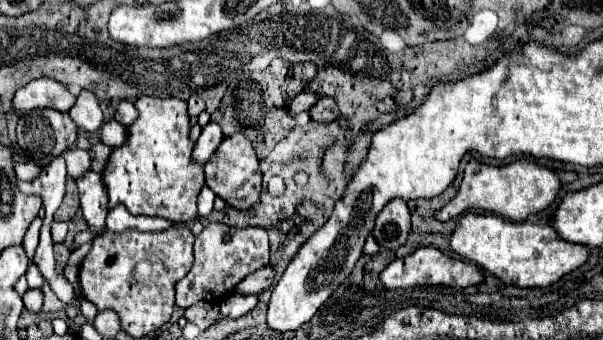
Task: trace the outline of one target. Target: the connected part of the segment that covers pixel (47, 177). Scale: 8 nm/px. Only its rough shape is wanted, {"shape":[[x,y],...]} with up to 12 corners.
{"shape":[[63,157],[43,167],[33,181],[17,183],[21,193],[43,199],[51,223],[65,199]]}

